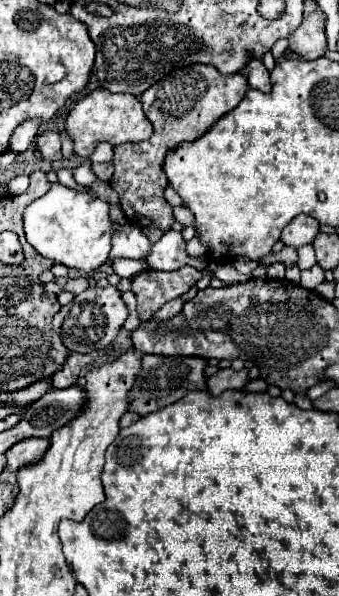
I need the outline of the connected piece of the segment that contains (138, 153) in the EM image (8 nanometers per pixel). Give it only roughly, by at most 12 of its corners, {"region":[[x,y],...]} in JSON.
{"region":[[181,67],[143,95],[151,139],[115,147],[131,225],[169,229],[169,149],[235,109],[243,73]]}

